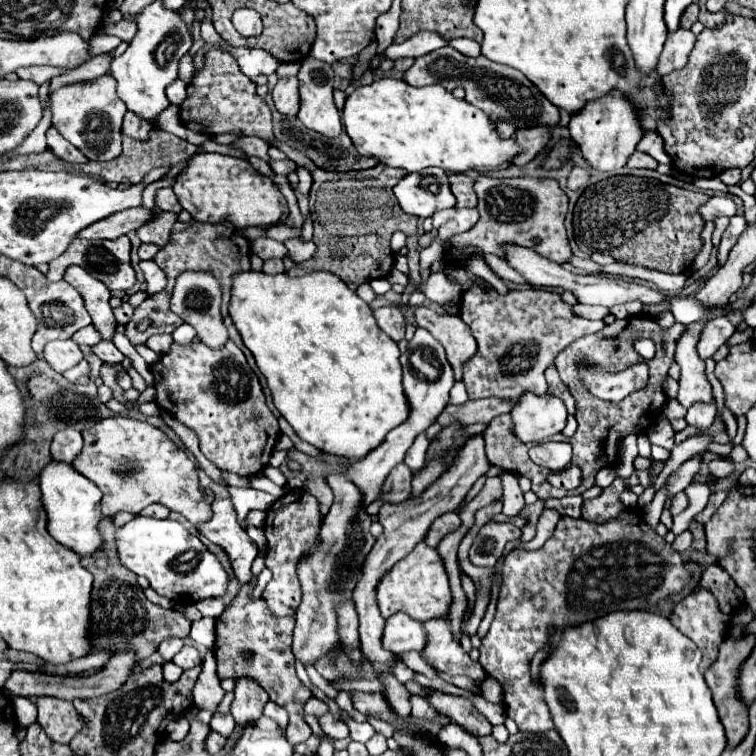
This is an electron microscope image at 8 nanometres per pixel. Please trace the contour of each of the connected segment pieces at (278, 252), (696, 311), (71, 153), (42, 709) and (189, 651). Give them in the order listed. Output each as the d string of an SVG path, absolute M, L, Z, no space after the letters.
M260 237L252 243L252 249L254 253L260 257L260 259L272 259L272 257L284 257L288 253L288 249L284 247L284 243L280 241L274 241L274 239L268 239L268 237Z
M690 295L690 297L678 297L672 301L672 307L670 311L674 313L674 319L682 325L688 325L688 323L694 323L696 319L704 319L704 317L718 317L718 315L724 315L728 313L726 307L720 307L720 311L708 311L706 307L700 307L700 303L696 303L696 299Z
M50 127L46 131L46 139L48 139L48 147L52 151L56 151L56 155L60 155L64 161L72 161L72 163L84 163L84 161L88 161L76 147L72 147L72 143L68 143L64 137L60 137L60 133L56 131L56 127Z
M38 697L38 721L56 743L70 743L70 739L80 733L86 725L84 717L72 707L72 701L56 697Z
M184 645L182 651L180 651L172 661L174 661L178 667L182 667L182 669L192 669L192 667L196 667L196 665L200 663L200 653L198 653L196 647Z

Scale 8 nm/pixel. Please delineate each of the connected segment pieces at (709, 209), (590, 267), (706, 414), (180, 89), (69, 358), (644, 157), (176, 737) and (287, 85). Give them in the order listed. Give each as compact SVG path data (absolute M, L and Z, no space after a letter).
M716 195L716 197L710 197L708 203L704 203L700 207L700 215L704 215L704 221L714 221L720 215L734 217L736 215L736 203L730 197Z
M572 257L570 263L572 263L574 267L578 267L578 269L582 269L582 271L586 271L586 273L600 273L600 271L602 271L602 267L600 267L598 263L594 263L592 259L578 259L578 257Z
M698 403L698 405L692 405L690 409L688 409L688 413L686 413L686 423L690 425L690 427L696 427L696 429L708 429L708 427L712 427L712 423L714 423L714 417L716 417L716 405L712 403L712 405L702 405L702 403Z
M176 79L174 83L170 83L166 87L166 97L170 103L174 105L180 105L184 99L186 99L186 83L182 79Z
M68 339L68 341L50 341L44 347L44 359L54 367L54 371L64 373L72 367L76 367L84 355L80 351L80 347Z
M634 151L632 155L630 155L630 159L628 159L628 163L626 163L628 167L644 167L644 169L656 169L656 165L658 165L658 161L654 159L654 157L650 157L648 153L644 153L644 151Z
M184 717L184 719L176 719L176 721L172 721L172 723L168 725L168 733L172 733L170 739L172 739L172 741L180 741L180 739L184 739L184 737L188 735L188 729L190 729L190 723L188 723L186 717Z
M286 77L276 83L272 89L274 105L284 115L296 115L298 113L298 77Z

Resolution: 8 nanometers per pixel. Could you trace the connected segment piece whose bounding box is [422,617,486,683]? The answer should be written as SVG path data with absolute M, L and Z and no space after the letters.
M436 617L422 623L426 631L426 647L422 657L436 671L454 675L466 675L474 683L482 683L486 673L478 661L472 661L470 655L462 649L460 641L454 637L450 627L450 617Z

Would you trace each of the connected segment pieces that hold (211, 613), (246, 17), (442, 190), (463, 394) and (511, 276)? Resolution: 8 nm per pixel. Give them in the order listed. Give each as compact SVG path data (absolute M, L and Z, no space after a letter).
M204 599L204 601L198 601L196 607L204 617L218 617L224 611L224 605L220 599Z
M238 9L234 13L234 27L242 35L260 35L262 21L260 21L260 15L254 13L252 9Z
M426 167L420 173L404 175L394 187L394 195L402 211L416 217L430 217L434 211L456 205L448 173L440 167Z
M455 381L453 387L450 390L449 402L455 405L461 405L469 400L466 386L462 382Z
M486 255L486 263L488 267L502 279L508 279L508 281L514 281L514 283L526 283L512 267L508 267L508 263L496 255Z

